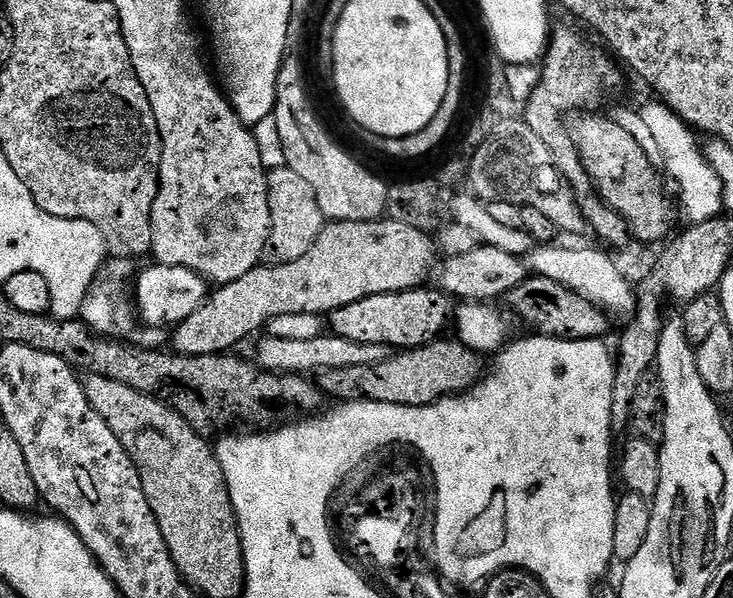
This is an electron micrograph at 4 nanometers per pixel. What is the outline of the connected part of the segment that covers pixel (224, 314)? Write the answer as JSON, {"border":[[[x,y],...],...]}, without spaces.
{"border":[[[381,218],[366,222],[342,222],[333,220],[325,223],[318,234],[314,246],[297,258],[295,262],[285,264],[261,263],[260,267],[250,270],[250,274],[242,274],[229,284],[219,285],[190,318],[175,325],[173,336],[170,336],[171,347],[182,356],[219,356],[233,351],[235,344],[243,342],[247,336],[256,331],[267,329],[274,318],[282,318],[282,314],[314,314],[323,317],[338,310],[338,306],[350,306],[350,302],[358,302],[362,298],[370,298],[374,294],[394,294],[405,292],[411,288],[423,288],[433,279],[438,268],[437,241],[431,235],[414,226],[406,226],[406,222]]]}

